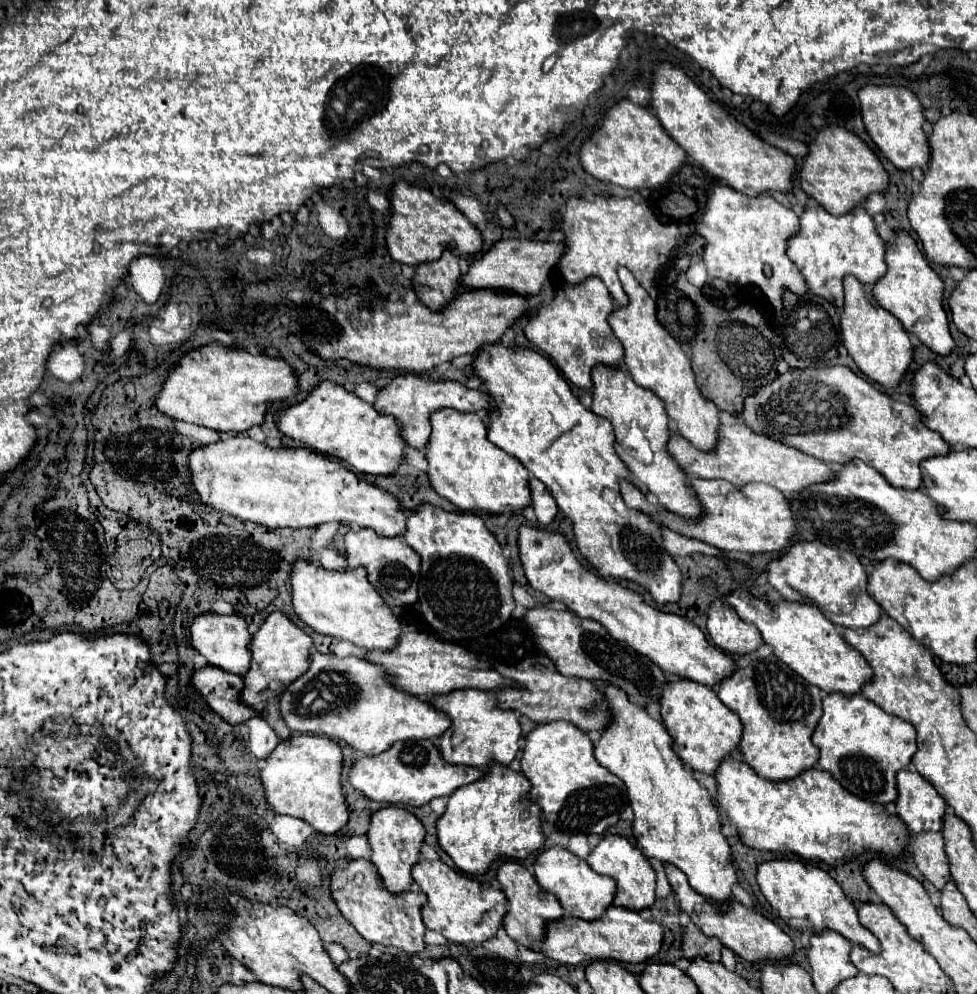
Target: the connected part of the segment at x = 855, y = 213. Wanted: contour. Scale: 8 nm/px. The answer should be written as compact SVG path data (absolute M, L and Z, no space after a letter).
M811 206L805 208L799 220L799 232L787 242L787 256L801 270L813 294L829 300L835 306L843 306L845 274L853 274L865 284L875 284L885 274L885 242L875 232L873 218L863 206L857 206L843 216L833 216L823 206Z

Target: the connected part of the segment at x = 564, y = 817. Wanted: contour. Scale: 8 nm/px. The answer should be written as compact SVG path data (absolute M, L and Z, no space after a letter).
M563 720L539 724L527 734L521 772L531 782L527 800L535 802L545 820L563 834L603 834L629 806L625 784L595 760L587 732Z

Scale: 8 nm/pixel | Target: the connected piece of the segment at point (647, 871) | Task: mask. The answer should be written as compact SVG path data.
M609 834L605 836L589 854L587 864L597 872L597 874L607 874L617 882L617 894L613 904L623 906L627 910L643 910L649 908L655 902L655 872L651 864L647 862L645 854L633 846L625 836L619 834Z

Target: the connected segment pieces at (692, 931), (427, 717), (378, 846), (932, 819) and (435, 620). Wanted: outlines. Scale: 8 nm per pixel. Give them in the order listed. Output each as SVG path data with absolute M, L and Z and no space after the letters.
M693 922L683 930L683 956L687 960L693 960L695 956L701 956L709 962L721 960L721 948L723 944L715 938L705 936Z
M319 652L309 656L309 670L293 680L281 694L279 708L291 730L327 734L329 738L347 742L365 756L377 756L389 750L397 740L437 738L451 726L451 720L443 712L437 712L415 696L391 688L379 666L355 656L337 658Z
M387 806L371 814L369 830L367 830L367 840L371 846L371 860L389 892L405 892L411 888L413 884L411 866L419 860L419 848L421 848L423 838L425 838L423 824L417 820L417 816L413 816L405 808Z
M911 770L897 772L897 792L895 812L911 832L941 830L947 804L921 774Z
M419 504L407 518L405 542L421 556L421 582L419 582L419 606L423 618L449 640L477 638L505 624L515 608L515 600L509 588L509 562L497 538L487 530L485 522L477 514L447 512L431 504Z

